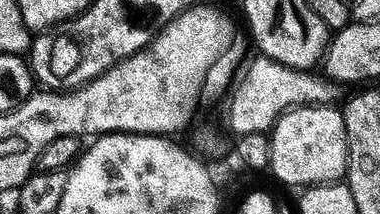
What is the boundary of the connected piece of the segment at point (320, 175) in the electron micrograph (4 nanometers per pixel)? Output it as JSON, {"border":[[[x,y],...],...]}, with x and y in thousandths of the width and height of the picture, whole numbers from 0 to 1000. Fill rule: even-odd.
{"border":[[[879,486],[789,491],[763,509],[713,607],[708,664],[708,799],[745,864],[879,864],[913,822],[913,598],[900,505]]]}

